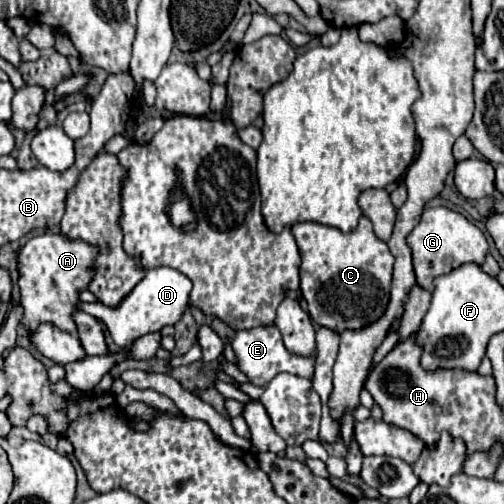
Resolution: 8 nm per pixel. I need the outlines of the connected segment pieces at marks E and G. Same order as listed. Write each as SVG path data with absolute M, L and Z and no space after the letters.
M260 325L254 329L238 331L234 335L234 355L238 361L236 367L248 377L248 381L252 385L258 385L258 387L266 387L268 381L282 371L304 377L304 379L312 379L312 375L314 375L314 359L288 351L282 343L282 335L276 325Z
M448 207L424 209L418 225L406 237L406 245L412 251L416 285L420 285L426 291L434 289L432 287L434 277L446 275L446 273L450 273L452 269L458 269L464 263L482 265L486 255L488 255L488 241L486 241L484 233L474 223L470 223L466 217L462 217L456 211L450 211Z

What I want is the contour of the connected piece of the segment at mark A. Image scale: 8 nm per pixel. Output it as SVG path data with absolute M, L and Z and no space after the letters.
M44 233L32 237L20 251L18 269L20 269L20 293L22 293L22 307L24 319L22 323L28 329L36 329L40 323L48 321L62 331L74 333L74 323L70 323L70 315L76 311L78 291L86 289L94 271L92 263L98 255L98 249L90 243L82 241L68 241L64 235Z

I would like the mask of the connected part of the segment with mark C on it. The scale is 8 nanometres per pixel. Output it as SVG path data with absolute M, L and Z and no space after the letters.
M360 217L358 227L342 233L322 223L294 223L292 235L300 249L300 291L308 303L310 319L338 333L358 331L376 323L388 303L392 287L394 255L388 245L374 235L368 217Z

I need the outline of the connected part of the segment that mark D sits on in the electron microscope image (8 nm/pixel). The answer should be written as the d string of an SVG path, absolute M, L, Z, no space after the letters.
M156 267L146 273L146 277L126 295L126 299L116 307L102 307L100 303L78 303L80 311L94 313L94 317L102 319L114 339L114 343L122 349L126 349L138 335L146 335L146 331L160 331L164 325L174 325L180 321L184 315L188 301L190 301L190 291L192 291L192 281L170 267Z

